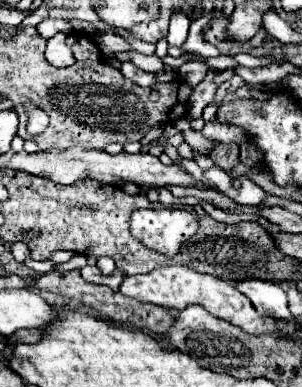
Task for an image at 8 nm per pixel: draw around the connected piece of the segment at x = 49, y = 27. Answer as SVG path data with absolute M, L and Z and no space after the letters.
M43 20L39 26L39 34L47 40L59 32L65 32L65 34L71 34L73 32L73 26L67 22L67 20Z

